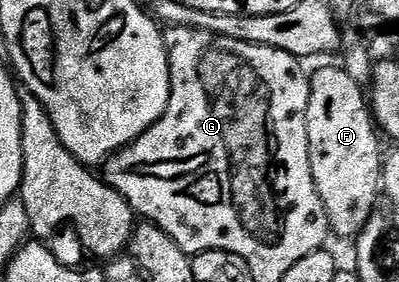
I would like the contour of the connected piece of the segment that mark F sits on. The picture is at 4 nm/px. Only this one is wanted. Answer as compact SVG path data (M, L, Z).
M339 65L324 66L310 78L310 104L308 105L308 151L310 168L318 196L328 213L328 224L333 235L355 239L374 216L376 197L382 194L382 153L377 127L370 109L369 99L362 91L361 83L355 82Z

